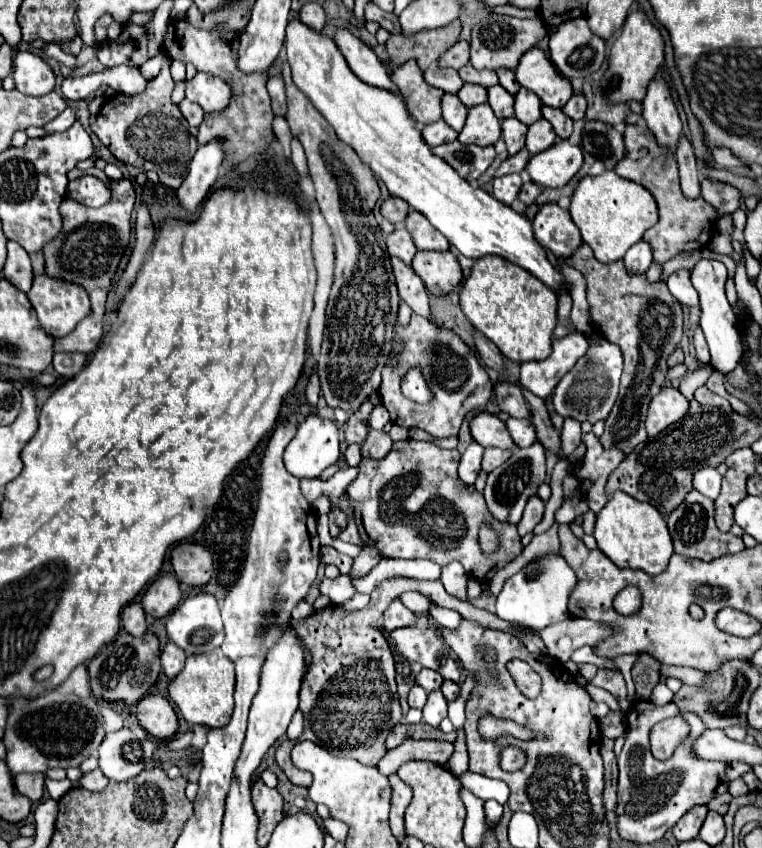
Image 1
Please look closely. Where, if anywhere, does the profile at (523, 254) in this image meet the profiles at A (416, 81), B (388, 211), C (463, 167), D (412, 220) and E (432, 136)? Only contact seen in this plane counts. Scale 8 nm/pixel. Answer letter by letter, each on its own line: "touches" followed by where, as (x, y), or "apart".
A: touches (403, 100)
B: touches (402, 199)
C: touches (451, 166)
D: touches (431, 225)
E: touches (424, 139)

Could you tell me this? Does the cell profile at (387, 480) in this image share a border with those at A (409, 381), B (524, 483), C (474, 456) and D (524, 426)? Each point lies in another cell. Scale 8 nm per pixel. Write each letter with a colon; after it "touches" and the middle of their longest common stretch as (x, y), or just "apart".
A: apart
B: touches (485, 502)
C: touches (458, 474)
D: apart

